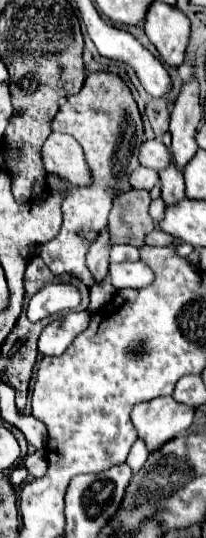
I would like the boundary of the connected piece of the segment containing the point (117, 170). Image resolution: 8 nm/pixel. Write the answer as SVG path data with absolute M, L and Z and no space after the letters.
M96 72L86 76L86 82L76 96L62 102L56 118L52 120L52 132L70 134L82 146L90 172L94 174L94 182L88 188L70 188L64 192L62 228L58 236L40 246L40 258L54 274L76 274L86 286L92 286L94 280L90 280L90 272L86 272L84 264L88 246L76 232L80 228L102 230L108 226L108 212L112 208L114 194L120 190L130 190L128 176L140 166L138 150L144 142L142 118L128 86L116 74Z

